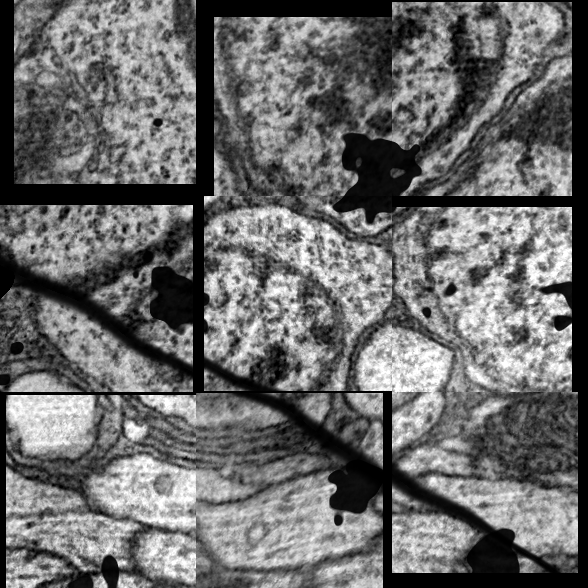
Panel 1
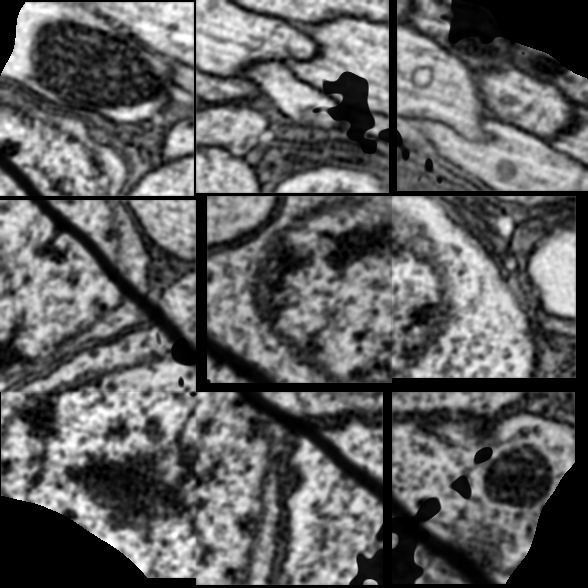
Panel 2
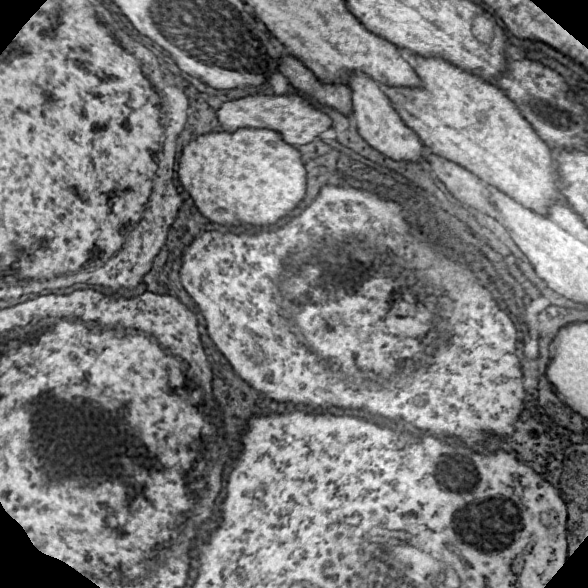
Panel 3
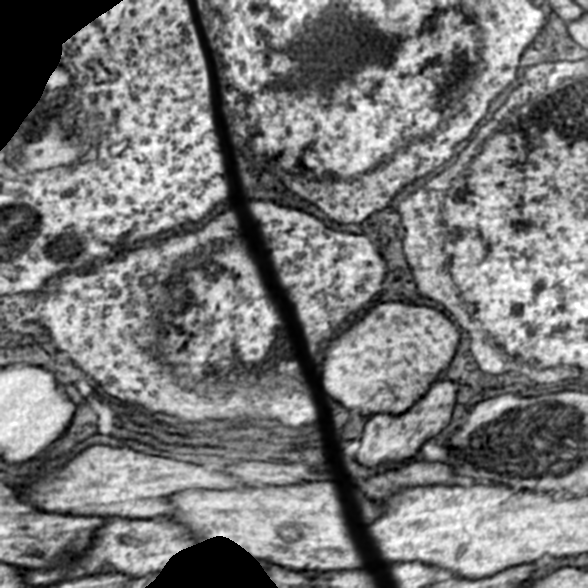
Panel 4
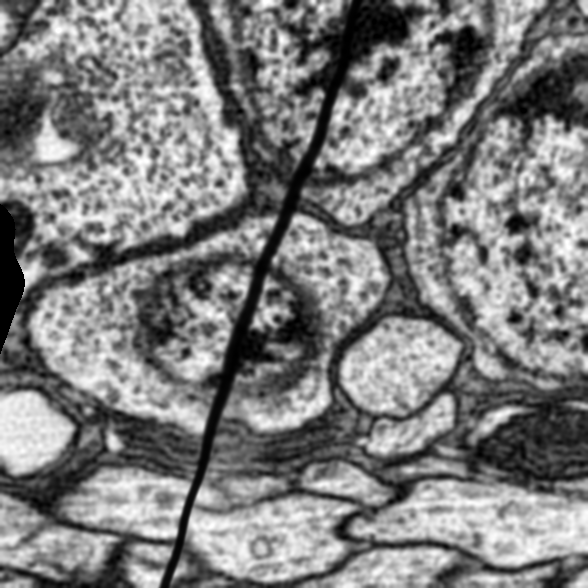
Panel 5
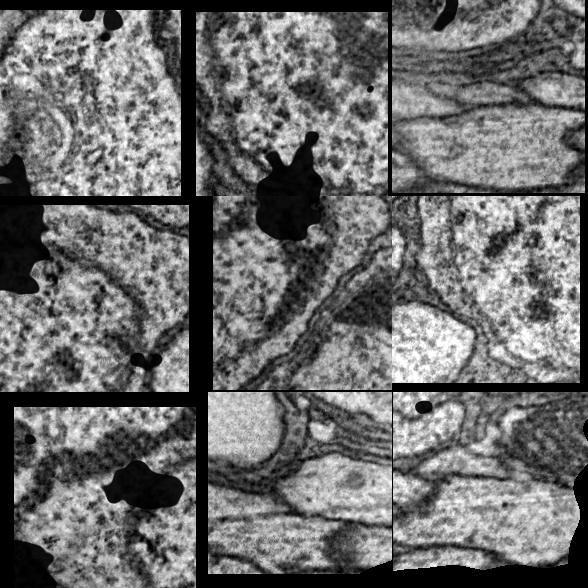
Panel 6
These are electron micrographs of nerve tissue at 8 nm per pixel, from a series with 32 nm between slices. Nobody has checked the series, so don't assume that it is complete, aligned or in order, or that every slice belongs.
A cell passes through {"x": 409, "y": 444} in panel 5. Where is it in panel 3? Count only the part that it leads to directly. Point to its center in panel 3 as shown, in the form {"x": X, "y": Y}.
{"x": 298, "y": 121}

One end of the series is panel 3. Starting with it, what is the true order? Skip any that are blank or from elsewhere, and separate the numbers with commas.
3, 4, 5, 2, 1, 6

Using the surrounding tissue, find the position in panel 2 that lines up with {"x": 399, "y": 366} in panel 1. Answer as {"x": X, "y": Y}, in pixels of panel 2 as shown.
{"x": 185, "y": 208}

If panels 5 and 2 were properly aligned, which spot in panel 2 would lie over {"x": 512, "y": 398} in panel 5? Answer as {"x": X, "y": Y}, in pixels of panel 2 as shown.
{"x": 109, "y": 128}

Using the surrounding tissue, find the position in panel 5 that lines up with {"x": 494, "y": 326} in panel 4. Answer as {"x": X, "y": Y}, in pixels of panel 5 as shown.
{"x": 493, "y": 332}

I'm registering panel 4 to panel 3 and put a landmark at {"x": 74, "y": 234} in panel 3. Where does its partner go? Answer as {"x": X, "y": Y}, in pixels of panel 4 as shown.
{"x": 499, "y": 192}

